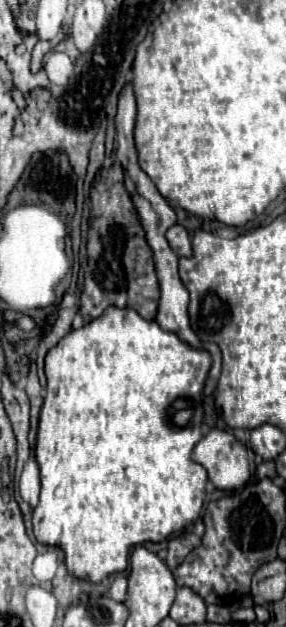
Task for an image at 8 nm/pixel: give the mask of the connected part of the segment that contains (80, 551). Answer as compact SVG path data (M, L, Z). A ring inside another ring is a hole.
M107 308L105 314L79 330L71 330L55 348L49 350L45 358L45 376L47 376L47 396L39 414L39 430L37 430L37 446L35 458L39 464L41 478L41 498L37 508L33 510L33 534L39 544L57 546L65 552L65 566L71 576L99 584L105 576L123 572L127 568L127 556L133 546L143 542L163 542L173 534L185 530L193 524L203 508L207 472L201 464L191 460L191 452L195 444L201 440L201 420L203 420L203 396L201 386L205 386L207 372L211 368L211 354L205 350L193 350L185 342L179 340L177 334L165 332L157 322L143 320L131 308Z

